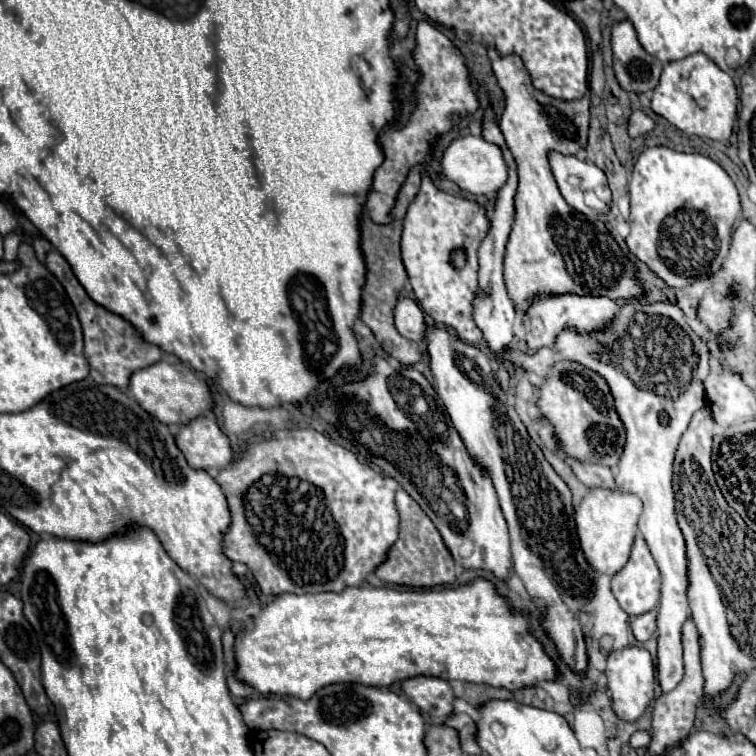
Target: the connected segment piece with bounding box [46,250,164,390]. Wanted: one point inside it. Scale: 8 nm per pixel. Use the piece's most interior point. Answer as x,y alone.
114,349

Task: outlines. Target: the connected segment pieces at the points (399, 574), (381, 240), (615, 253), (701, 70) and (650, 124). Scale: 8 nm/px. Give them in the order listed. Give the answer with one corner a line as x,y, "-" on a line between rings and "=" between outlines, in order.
396,490
396,510
400,514
400,534
398,540
388,548
386,560
374,570
376,578
388,584
406,584
406,586
438,586
452,584
456,580
454,558
446,548
442,534
426,512
402,490
=
416,164
408,172
408,176
406,176
406,180
404,180
404,184
396,196
396,202
392,206
392,212
390,212
392,222
390,224
376,224
368,216
360,216
360,248
362,248
364,264
366,264
366,282
362,288
360,320
374,332
374,336
380,342
380,346
384,348
384,352
394,356
404,366
416,364
420,360
420,350
418,350
418,344
414,344
412,340
406,340
404,336
400,336
396,332
396,328
392,324
392,308
400,296
396,286
404,286
404,282
408,278
406,270
402,266
402,258
400,258
400,234
402,234
402,220
406,216
406,208
414,200
418,188
420,188
422,168
424,168
422,164
=
488,46
486,50
498,86
506,98
500,130
518,166
518,190
514,196
516,212
504,256
504,280
510,298
520,310
526,310
536,292
576,292
608,296
612,300
640,296
642,288
634,280
634,266
622,256
608,230
604,234
604,224
598,218
588,218
566,204
548,166
548,150
578,154
586,146
590,96
586,94
582,100
572,102
544,96
532,88
530,76
516,54
500,56
494,46
=
702,52
664,64
658,86
652,92
652,110
686,134
710,140
728,140
736,122
738,94
734,80
=
642,110
632,112
630,122
628,122
628,134
630,138
638,138
642,134
648,134
654,128
654,120
650,116
646,116

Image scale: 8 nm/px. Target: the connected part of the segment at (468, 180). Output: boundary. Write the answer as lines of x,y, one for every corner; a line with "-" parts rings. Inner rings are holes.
462,136
450,142
450,146
442,152
442,174
456,182
460,186
460,190
470,192
470,194
494,194
504,182
506,182
506,164
502,158
500,148
496,148
494,144
488,144
484,138
478,136

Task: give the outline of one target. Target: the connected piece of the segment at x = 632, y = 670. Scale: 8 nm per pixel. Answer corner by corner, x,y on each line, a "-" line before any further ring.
636,646
610,652
608,664
606,664
606,678
608,678
608,690
610,690
612,708
616,716
626,722
638,720
654,696
656,678
654,678
654,662
650,652
646,648
636,648

